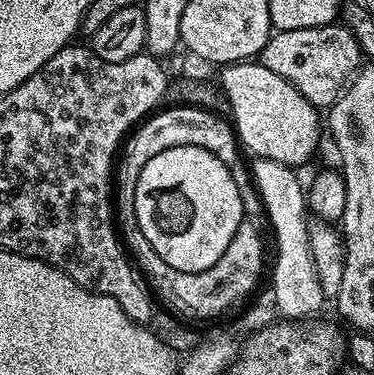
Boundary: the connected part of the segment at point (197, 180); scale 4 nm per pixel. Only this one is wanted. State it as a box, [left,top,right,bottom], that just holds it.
[134,146,244,274]

